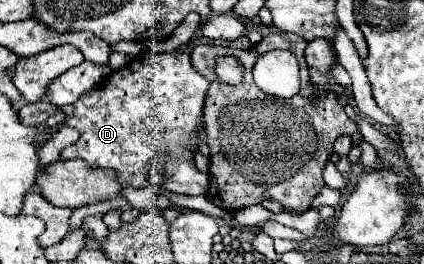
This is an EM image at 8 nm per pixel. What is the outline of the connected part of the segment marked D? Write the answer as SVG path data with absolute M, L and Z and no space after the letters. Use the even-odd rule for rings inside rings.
M241 36L234 41L210 40L207 38L196 39L181 46L173 52L152 53L145 52L134 58L121 70L111 72L107 76L107 82L99 84L97 88L85 92L77 102L69 104L69 108L59 108L65 112L65 126L71 126L79 130L79 140L71 146L65 146L61 150L61 160L71 160L71 158L81 158L93 168L109 168L121 176L121 184L131 186L131 188L145 188L151 186L151 166L153 172L163 172L163 190L167 192L177 192L177 194L187 194L187 196L203 196L209 190L209 176L201 174L195 164L193 164L193 152L197 150L197 144L191 146L197 126L201 126L201 116L203 116L203 102L207 94L207 80L201 78L201 74L193 68L191 64L191 50L198 44L214 44L229 46L241 50L249 49L252 45L247 36ZM165 154L165 162L159 164L159 158Z

